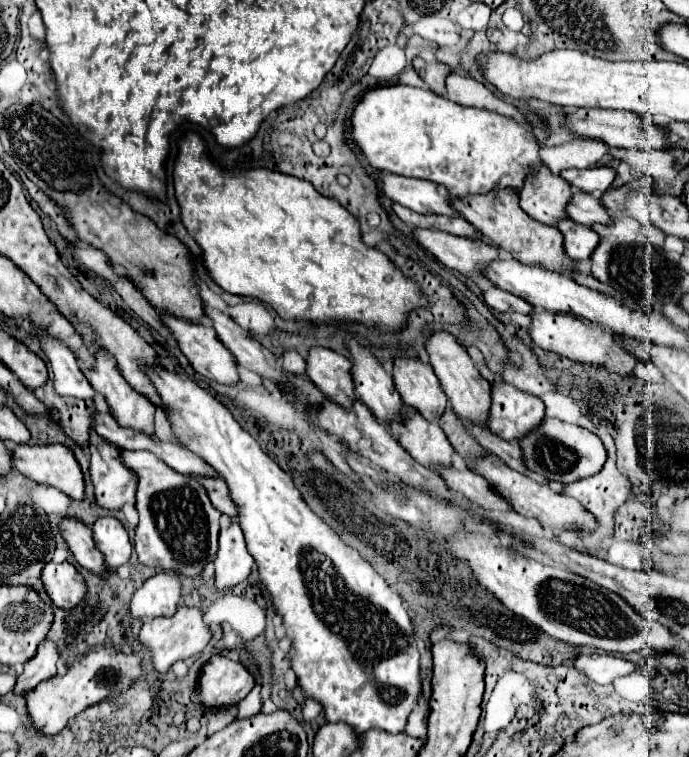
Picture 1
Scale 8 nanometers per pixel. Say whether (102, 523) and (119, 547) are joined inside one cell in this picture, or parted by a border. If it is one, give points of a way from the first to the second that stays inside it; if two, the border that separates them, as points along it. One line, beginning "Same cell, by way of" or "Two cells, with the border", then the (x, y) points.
Same cell, by way of (106, 538)

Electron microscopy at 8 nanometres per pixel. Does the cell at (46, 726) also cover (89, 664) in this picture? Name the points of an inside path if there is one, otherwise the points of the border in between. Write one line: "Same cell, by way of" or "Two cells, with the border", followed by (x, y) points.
Same cell, by way of (48, 727), (61, 709), (86, 674)

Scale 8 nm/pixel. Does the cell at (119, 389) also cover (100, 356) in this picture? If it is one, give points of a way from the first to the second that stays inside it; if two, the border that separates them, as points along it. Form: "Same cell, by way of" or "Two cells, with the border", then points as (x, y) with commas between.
Same cell, by way of (110, 373)

